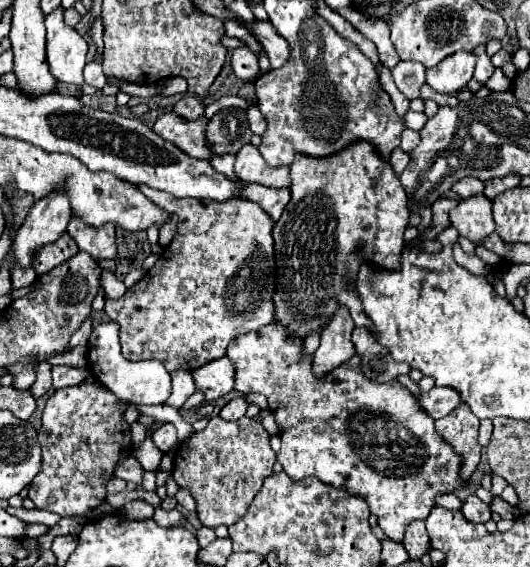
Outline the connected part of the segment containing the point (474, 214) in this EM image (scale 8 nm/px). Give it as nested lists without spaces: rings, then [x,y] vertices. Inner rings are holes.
[[[475,195],[475,199],[463,199],[451,213],[451,225],[459,235],[471,239],[475,245],[495,231],[495,221],[491,215],[491,201],[485,195]]]

